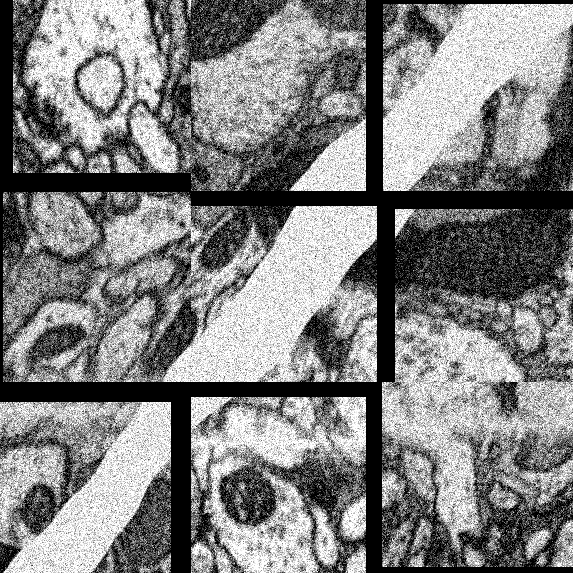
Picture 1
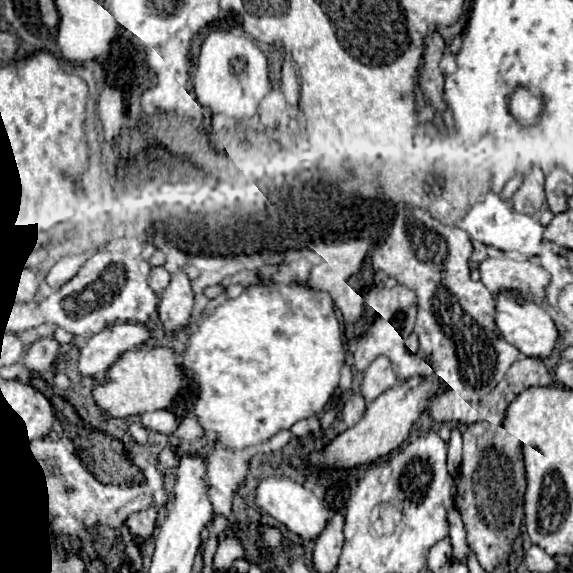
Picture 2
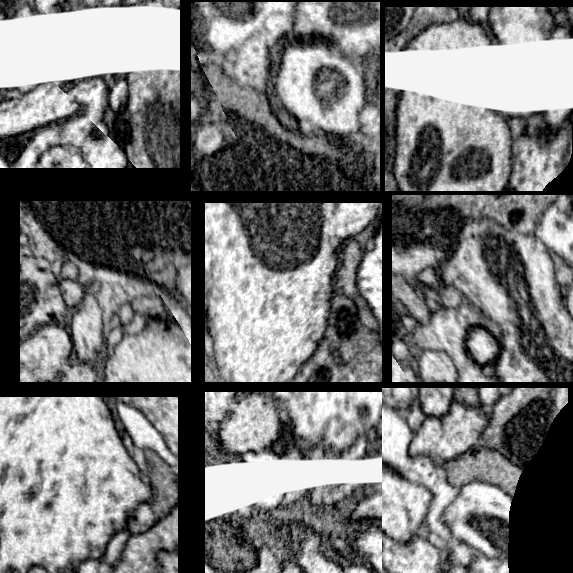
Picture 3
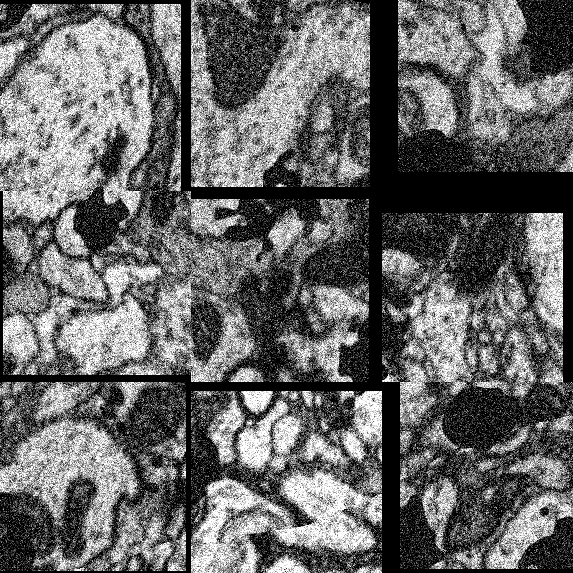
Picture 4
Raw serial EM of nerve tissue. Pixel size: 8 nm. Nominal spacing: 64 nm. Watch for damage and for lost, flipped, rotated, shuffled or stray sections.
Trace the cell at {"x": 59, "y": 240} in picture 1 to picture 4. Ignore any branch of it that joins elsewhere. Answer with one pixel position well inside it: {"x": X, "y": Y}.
{"x": 76, "y": 279}

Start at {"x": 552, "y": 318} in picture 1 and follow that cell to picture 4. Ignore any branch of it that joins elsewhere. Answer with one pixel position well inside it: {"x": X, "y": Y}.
{"x": 487, "y": 360}

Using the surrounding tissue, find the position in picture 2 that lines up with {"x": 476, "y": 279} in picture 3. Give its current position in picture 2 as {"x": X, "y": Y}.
{"x": 403, "y": 265}

